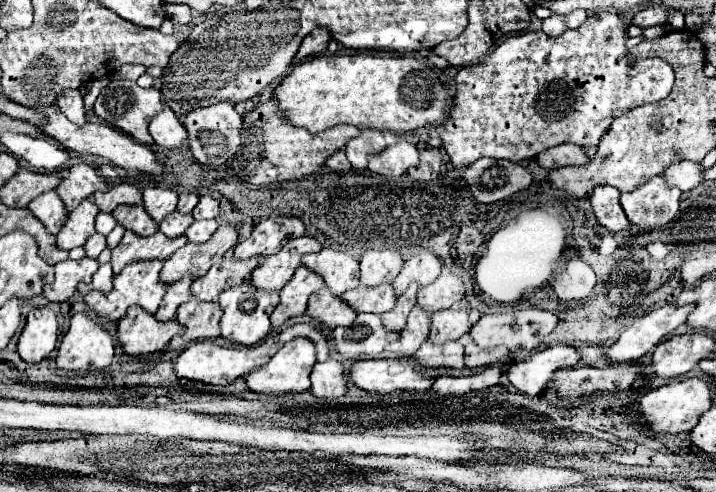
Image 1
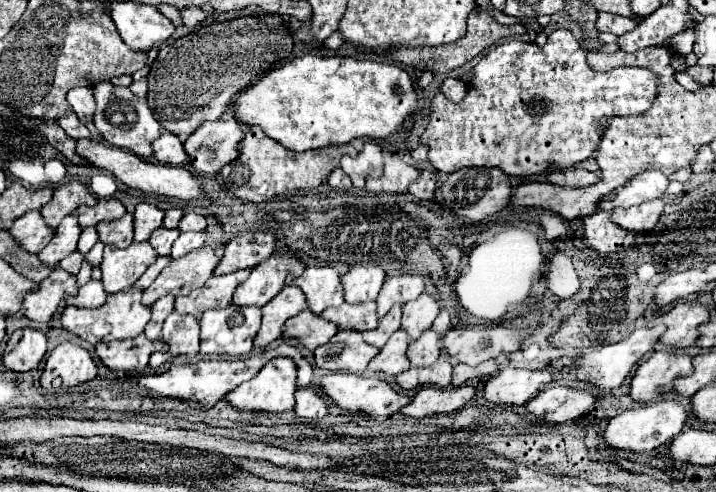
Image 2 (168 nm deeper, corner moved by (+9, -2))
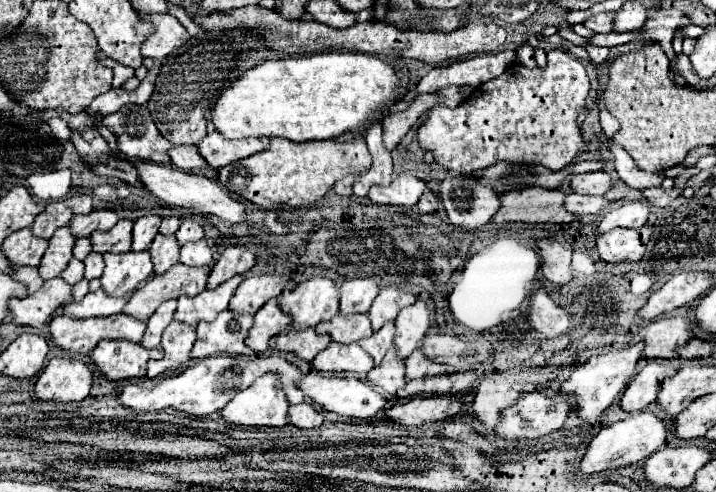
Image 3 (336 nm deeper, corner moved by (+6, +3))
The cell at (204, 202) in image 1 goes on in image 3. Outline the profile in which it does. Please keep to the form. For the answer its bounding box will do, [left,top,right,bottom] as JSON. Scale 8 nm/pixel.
[176,219,204,245]

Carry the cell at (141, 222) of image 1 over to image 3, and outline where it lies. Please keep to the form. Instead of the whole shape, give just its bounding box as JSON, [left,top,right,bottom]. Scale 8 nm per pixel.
[90,219,132,253]

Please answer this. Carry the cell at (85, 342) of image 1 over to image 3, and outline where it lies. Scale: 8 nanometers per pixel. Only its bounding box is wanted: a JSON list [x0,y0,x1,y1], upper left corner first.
[34,357,92,401]

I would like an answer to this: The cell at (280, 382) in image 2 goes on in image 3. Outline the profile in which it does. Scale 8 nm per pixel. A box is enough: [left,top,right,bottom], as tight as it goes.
[220,373,288,427]

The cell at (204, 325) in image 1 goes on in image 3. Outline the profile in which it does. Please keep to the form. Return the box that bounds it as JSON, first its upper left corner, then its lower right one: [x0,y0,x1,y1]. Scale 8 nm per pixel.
[146,321,196,379]

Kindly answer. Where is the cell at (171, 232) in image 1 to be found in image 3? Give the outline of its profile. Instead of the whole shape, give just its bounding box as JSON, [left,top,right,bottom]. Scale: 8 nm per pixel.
[150,235,180,275]

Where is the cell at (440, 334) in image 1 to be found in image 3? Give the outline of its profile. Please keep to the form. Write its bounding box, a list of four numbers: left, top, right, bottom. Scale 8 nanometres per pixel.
[404,349,454,381]

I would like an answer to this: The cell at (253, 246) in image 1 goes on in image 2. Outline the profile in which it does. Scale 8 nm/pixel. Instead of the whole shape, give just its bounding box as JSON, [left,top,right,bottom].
[215,232,275,274]

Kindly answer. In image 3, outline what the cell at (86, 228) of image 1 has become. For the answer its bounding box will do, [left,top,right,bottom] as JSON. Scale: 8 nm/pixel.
[38,227,76,279]

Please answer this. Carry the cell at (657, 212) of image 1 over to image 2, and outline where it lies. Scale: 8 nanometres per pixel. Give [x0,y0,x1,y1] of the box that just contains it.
[611,198,665,232]

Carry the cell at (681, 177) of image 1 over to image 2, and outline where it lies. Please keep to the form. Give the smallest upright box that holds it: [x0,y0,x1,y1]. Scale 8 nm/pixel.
[599,170,669,210]

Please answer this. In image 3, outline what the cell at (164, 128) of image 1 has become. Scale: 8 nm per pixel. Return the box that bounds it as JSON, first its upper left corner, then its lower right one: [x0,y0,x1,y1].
[168,145,206,171]

